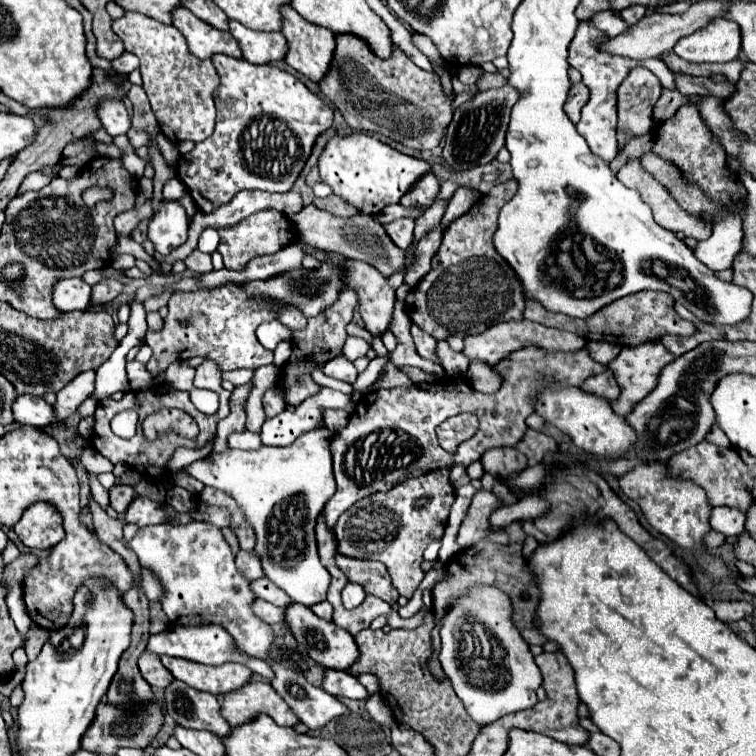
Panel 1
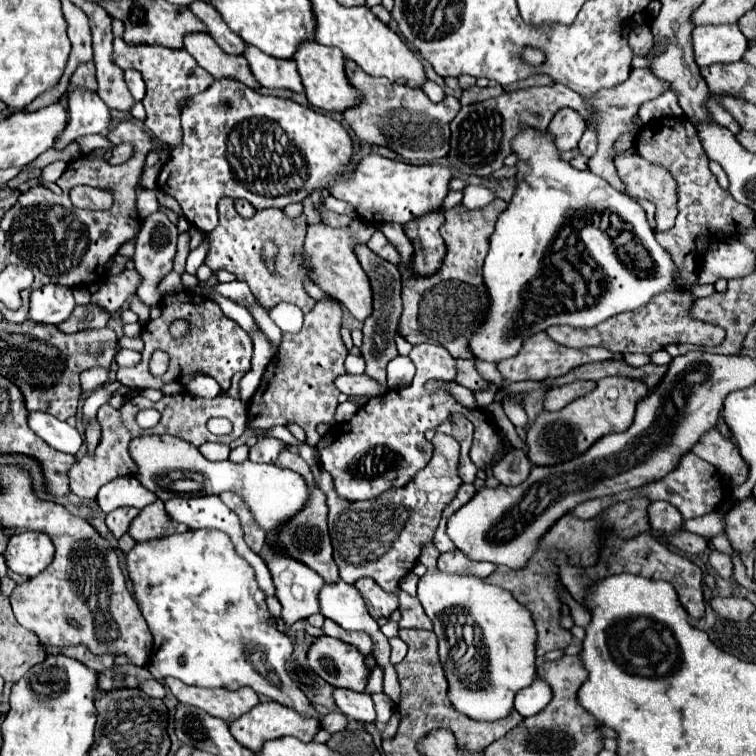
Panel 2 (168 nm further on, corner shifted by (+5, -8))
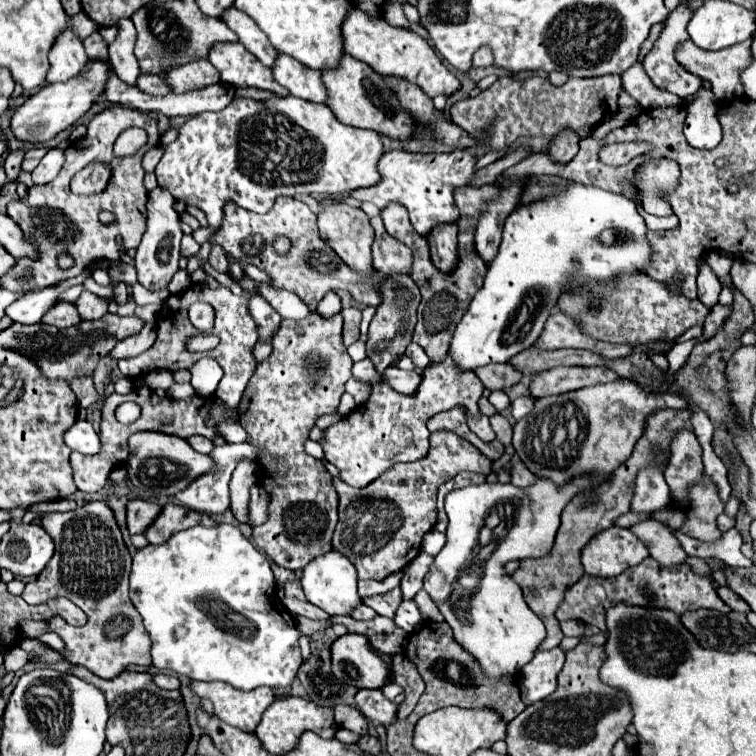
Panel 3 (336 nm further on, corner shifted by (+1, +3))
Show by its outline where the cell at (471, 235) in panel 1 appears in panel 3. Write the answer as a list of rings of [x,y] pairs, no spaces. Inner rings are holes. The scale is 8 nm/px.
[[[484,184],[480,188],[470,188],[470,186],[462,186],[462,188],[456,188],[454,192],[454,200],[456,200],[456,206],[460,210],[460,218],[458,218],[458,264],[456,268],[446,274],[442,270],[438,270],[432,262],[430,262],[430,254],[428,250],[424,250],[424,244],[422,244],[422,236],[412,228],[410,220],[408,220],[408,212],[404,206],[400,206],[398,202],[390,202],[382,212],[380,212],[380,218],[384,220],[384,226],[386,226],[386,232],[392,234],[396,240],[404,242],[410,250],[412,250],[412,256],[414,256],[414,264],[412,264],[412,270],[410,270],[410,276],[412,280],[418,284],[420,288],[420,294],[422,294],[422,300],[420,300],[420,306],[418,306],[418,324],[414,328],[414,334],[412,334],[412,342],[420,344],[426,354],[430,356],[432,362],[436,360],[442,360],[446,356],[446,348],[454,336],[454,330],[456,330],[456,322],[460,322],[460,318],[464,316],[464,312],[468,310],[474,294],[478,292],[482,280],[484,280],[484,274],[486,274],[486,264],[484,260],[480,258],[480,254],[476,252],[474,248],[474,234],[476,234],[476,226],[478,226],[478,218],[480,218],[480,210],[484,208],[484,204],[488,204],[490,200],[496,200],[500,196],[502,188],[498,188],[496,184]]]

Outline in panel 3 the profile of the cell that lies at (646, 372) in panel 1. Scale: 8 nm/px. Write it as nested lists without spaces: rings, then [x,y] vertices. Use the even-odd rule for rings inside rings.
[[[618,378],[606,384],[594,384],[574,392],[538,398],[534,402],[532,412],[516,422],[512,444],[520,460],[524,460],[524,464],[538,476],[548,476],[550,480],[556,480],[556,484],[564,484],[564,480],[570,480],[572,476],[576,476],[576,472],[592,472],[592,468],[596,468],[596,472],[600,472],[600,480],[596,480],[596,484],[600,484],[602,480],[610,476],[614,468],[618,468],[630,458],[638,438],[644,434],[646,418],[652,412],[664,410],[664,408],[678,410],[684,406],[686,402],[678,396],[652,394],[652,392],[646,392],[642,386],[638,386],[634,380]]]

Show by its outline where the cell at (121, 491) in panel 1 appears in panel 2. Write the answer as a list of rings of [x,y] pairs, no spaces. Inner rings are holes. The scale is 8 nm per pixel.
[[[118,507],[112,513],[108,513],[106,517],[106,525],[108,529],[114,533],[116,539],[120,539],[124,533],[128,533],[128,527],[132,523],[132,519],[138,515],[140,511],[134,507]]]

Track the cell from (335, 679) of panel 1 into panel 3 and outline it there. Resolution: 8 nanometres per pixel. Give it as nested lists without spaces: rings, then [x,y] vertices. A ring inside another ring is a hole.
[[[358,690],[356,708],[364,712],[364,716],[378,724],[392,724],[398,706],[382,696],[380,690]]]

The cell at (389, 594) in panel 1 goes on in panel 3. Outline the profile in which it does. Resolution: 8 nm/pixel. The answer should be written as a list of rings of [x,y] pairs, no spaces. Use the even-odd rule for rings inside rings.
[[[394,588],[386,594],[376,594],[376,596],[366,596],[364,598],[366,606],[374,608],[380,616],[386,616],[386,618],[394,618],[394,612],[400,606],[400,602],[402,602],[400,588]]]

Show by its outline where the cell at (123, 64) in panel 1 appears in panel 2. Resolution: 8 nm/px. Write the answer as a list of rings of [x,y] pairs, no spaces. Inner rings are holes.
[[[134,69],[124,71],[124,75],[126,75],[126,83],[128,83],[128,89],[130,89],[132,97],[136,101],[142,101],[144,99],[144,93],[146,93],[146,85],[144,85],[142,75],[138,71],[134,71]]]

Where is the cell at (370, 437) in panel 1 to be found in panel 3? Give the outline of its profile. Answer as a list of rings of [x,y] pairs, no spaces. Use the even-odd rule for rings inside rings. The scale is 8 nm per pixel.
[[[448,352],[442,362],[430,362],[422,372],[422,382],[414,394],[400,394],[388,384],[374,384],[370,400],[352,416],[342,416],[336,424],[324,430],[322,448],[326,460],[340,470],[340,480],[354,488],[362,488],[376,480],[382,472],[398,462],[414,462],[428,454],[428,428],[426,422],[436,412],[454,408],[456,404],[466,406],[468,426],[480,440],[492,442],[494,430],[488,416],[478,410],[478,398],[482,396],[482,384],[472,370],[456,368],[452,354]]]

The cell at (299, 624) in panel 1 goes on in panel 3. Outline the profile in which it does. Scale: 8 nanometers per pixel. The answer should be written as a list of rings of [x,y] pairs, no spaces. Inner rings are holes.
[[[344,634],[330,646],[332,672],[340,682],[356,688],[382,688],[390,682],[386,656],[372,650],[362,634]]]

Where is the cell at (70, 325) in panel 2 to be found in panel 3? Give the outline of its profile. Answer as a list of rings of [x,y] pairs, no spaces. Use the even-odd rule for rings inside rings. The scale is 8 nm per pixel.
[[[60,302],[56,304],[56,308],[52,308],[52,312],[48,312],[42,320],[44,324],[52,324],[56,328],[68,328],[74,324],[80,324],[82,318],[78,316],[78,308],[74,302]]]

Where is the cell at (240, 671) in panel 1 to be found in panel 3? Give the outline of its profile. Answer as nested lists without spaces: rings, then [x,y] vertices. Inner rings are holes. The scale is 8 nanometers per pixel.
[[[190,680],[190,690],[200,698],[210,700],[214,714],[220,720],[246,732],[254,732],[264,708],[268,708],[268,704],[274,700],[274,690],[266,686],[244,692],[224,682]]]

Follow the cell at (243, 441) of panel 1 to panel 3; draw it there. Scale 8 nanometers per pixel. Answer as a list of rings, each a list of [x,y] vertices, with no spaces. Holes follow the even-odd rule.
[[[200,434],[190,436],[190,438],[188,438],[188,442],[192,444],[192,448],[194,448],[194,450],[198,450],[198,452],[202,452],[202,454],[210,454],[210,452],[214,450],[214,442],[212,442],[212,440],[208,440],[208,438],[204,438],[204,436],[200,436]]]

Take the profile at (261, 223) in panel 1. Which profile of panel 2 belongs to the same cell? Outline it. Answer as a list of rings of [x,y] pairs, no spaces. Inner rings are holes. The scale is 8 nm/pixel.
[[[224,197],[218,203],[218,227],[206,235],[208,239],[208,255],[204,259],[204,263],[216,273],[220,269],[226,269],[230,273],[234,273],[240,281],[248,283],[248,287],[252,289],[256,301],[268,309],[278,305],[280,301],[290,301],[294,305],[298,305],[304,313],[312,311],[312,307],[316,305],[316,301],[306,293],[304,289],[304,281],[310,279],[308,277],[308,267],[304,267],[304,235],[306,235],[306,215],[300,215],[296,219],[286,219],[282,209],[262,209],[256,211],[254,217],[250,219],[242,219],[234,207],[234,201]],[[266,241],[274,241],[280,247],[278,259],[276,259],[276,271],[270,273],[260,257],[262,245]]]

